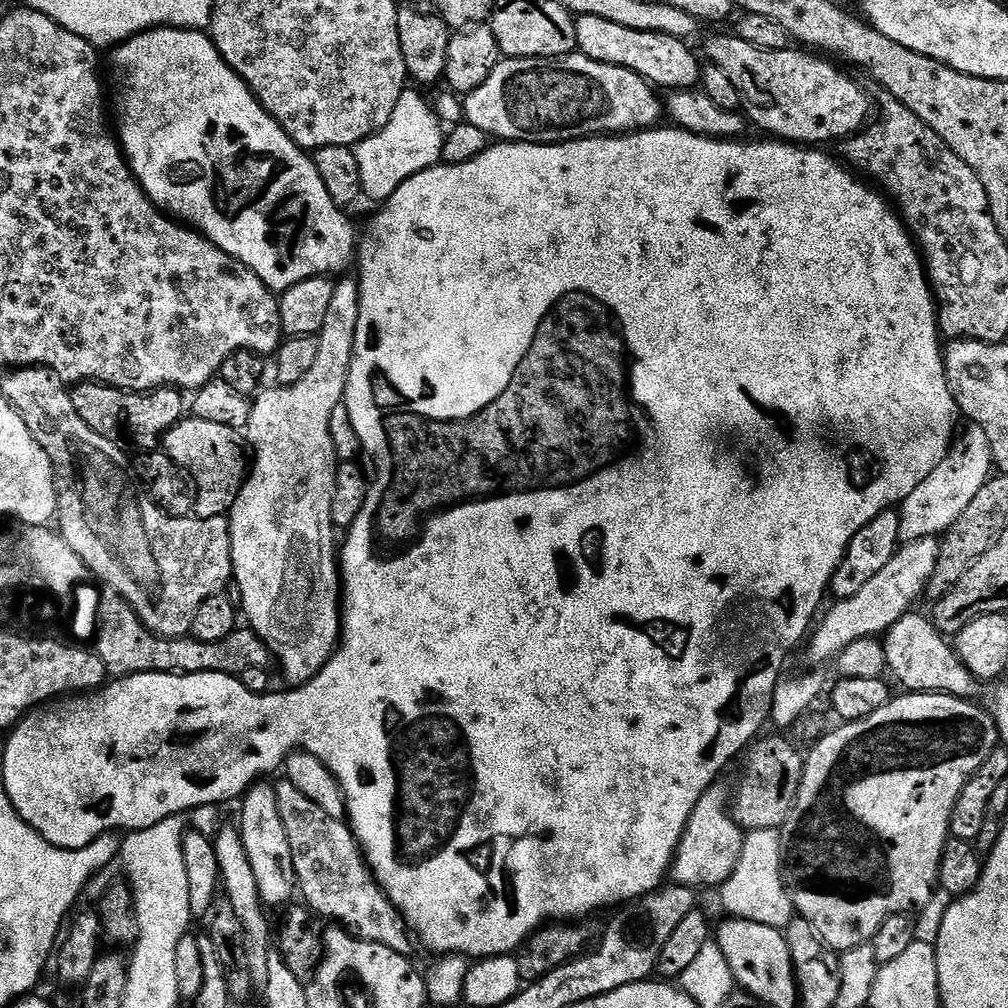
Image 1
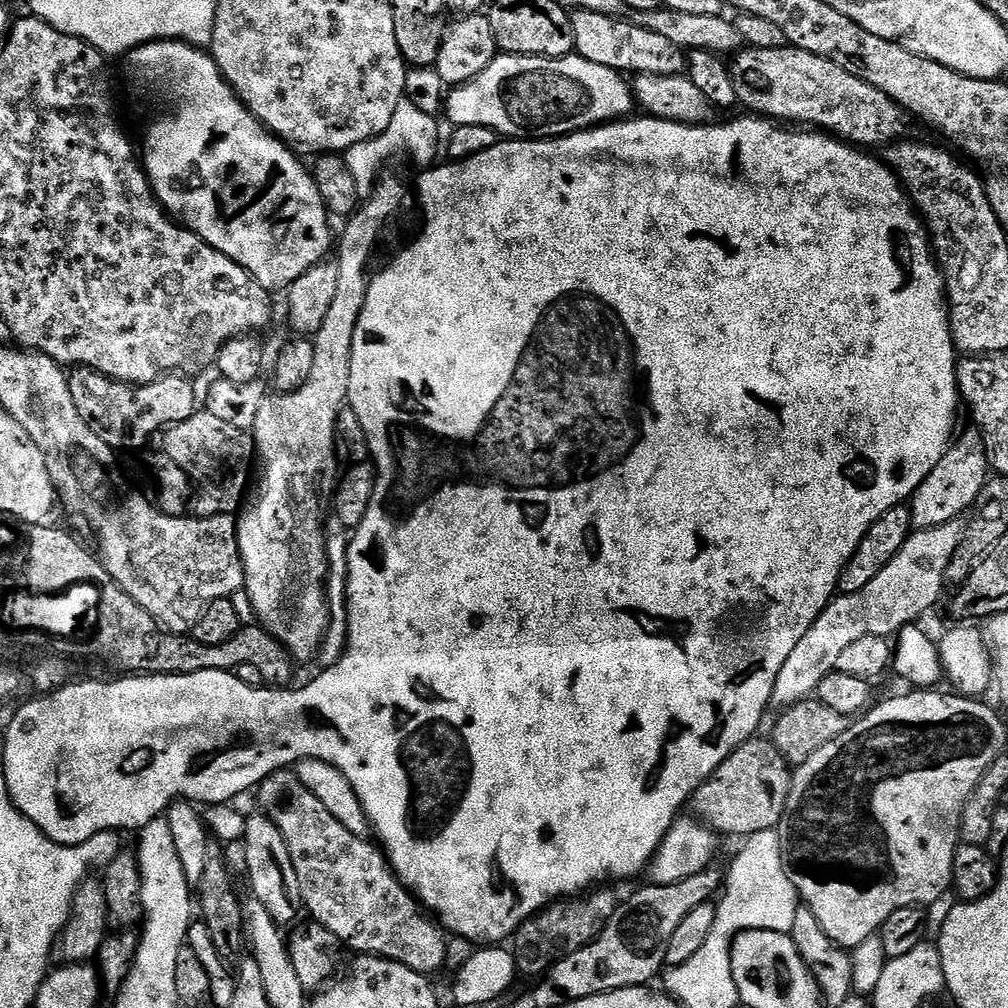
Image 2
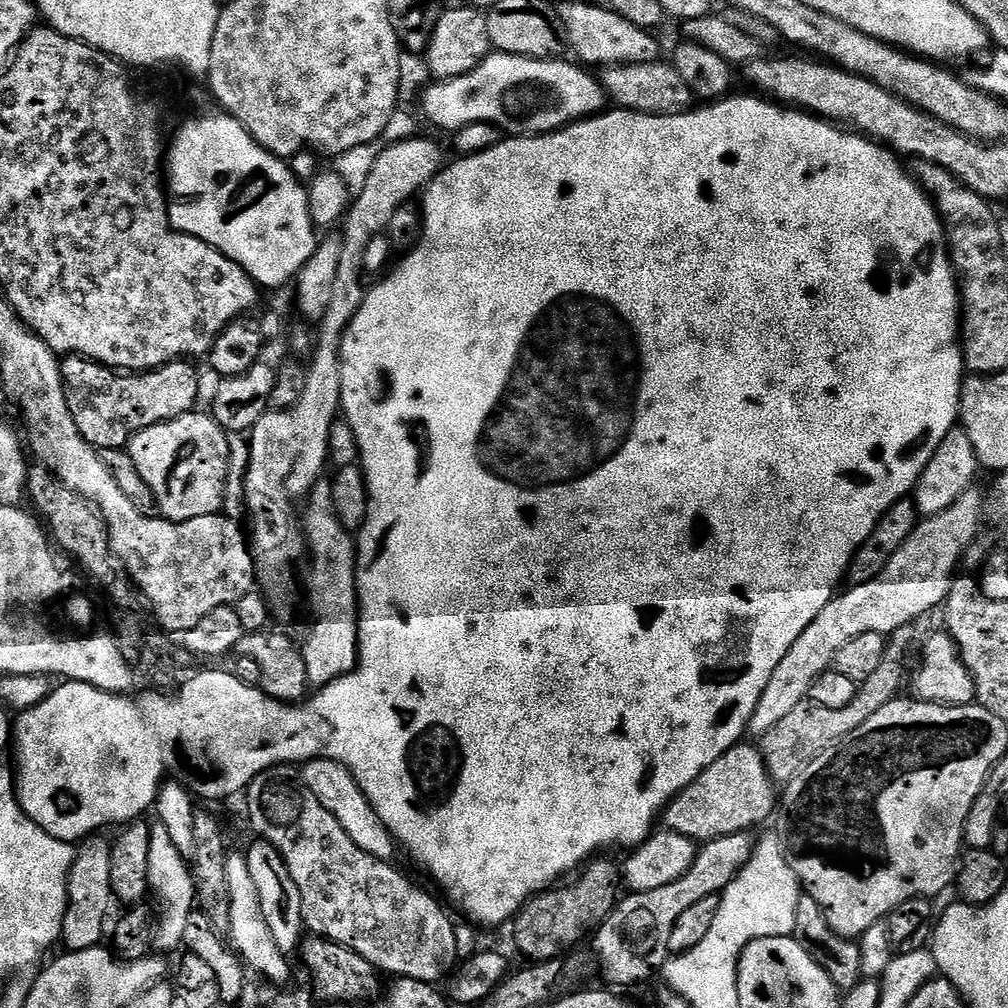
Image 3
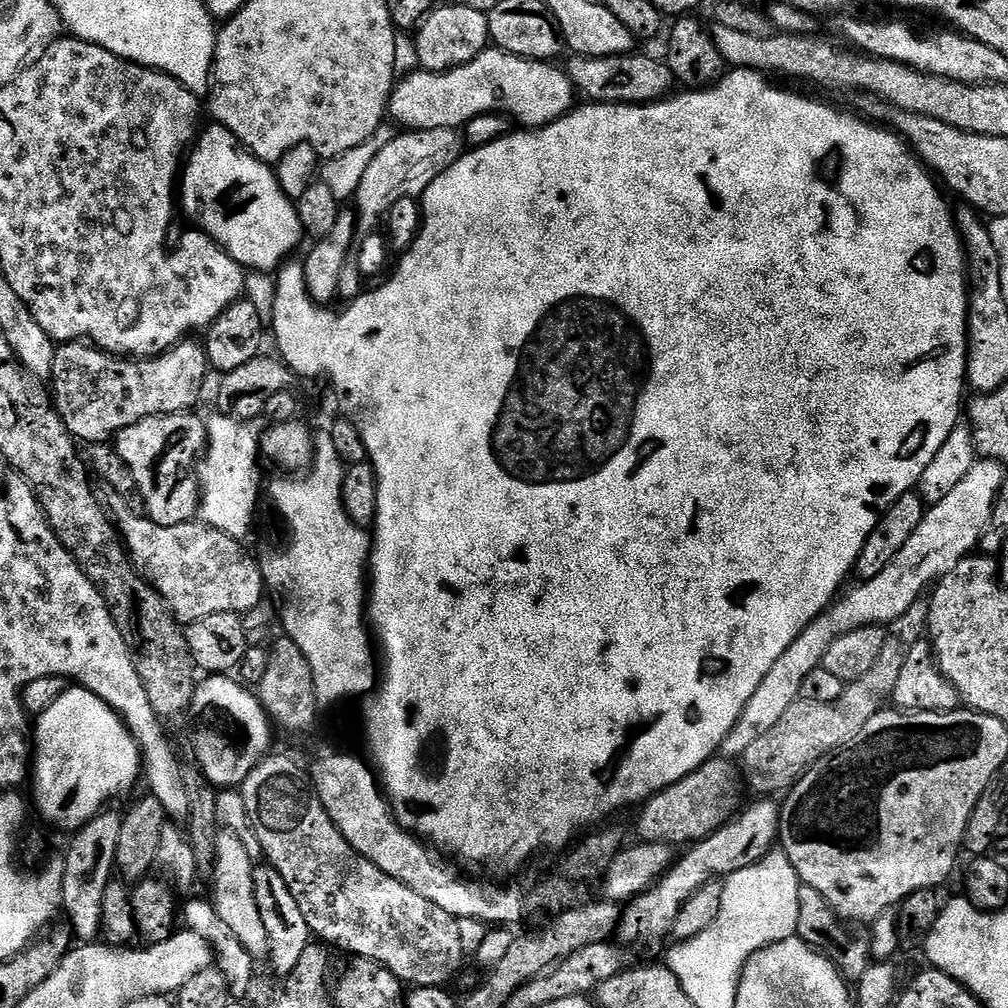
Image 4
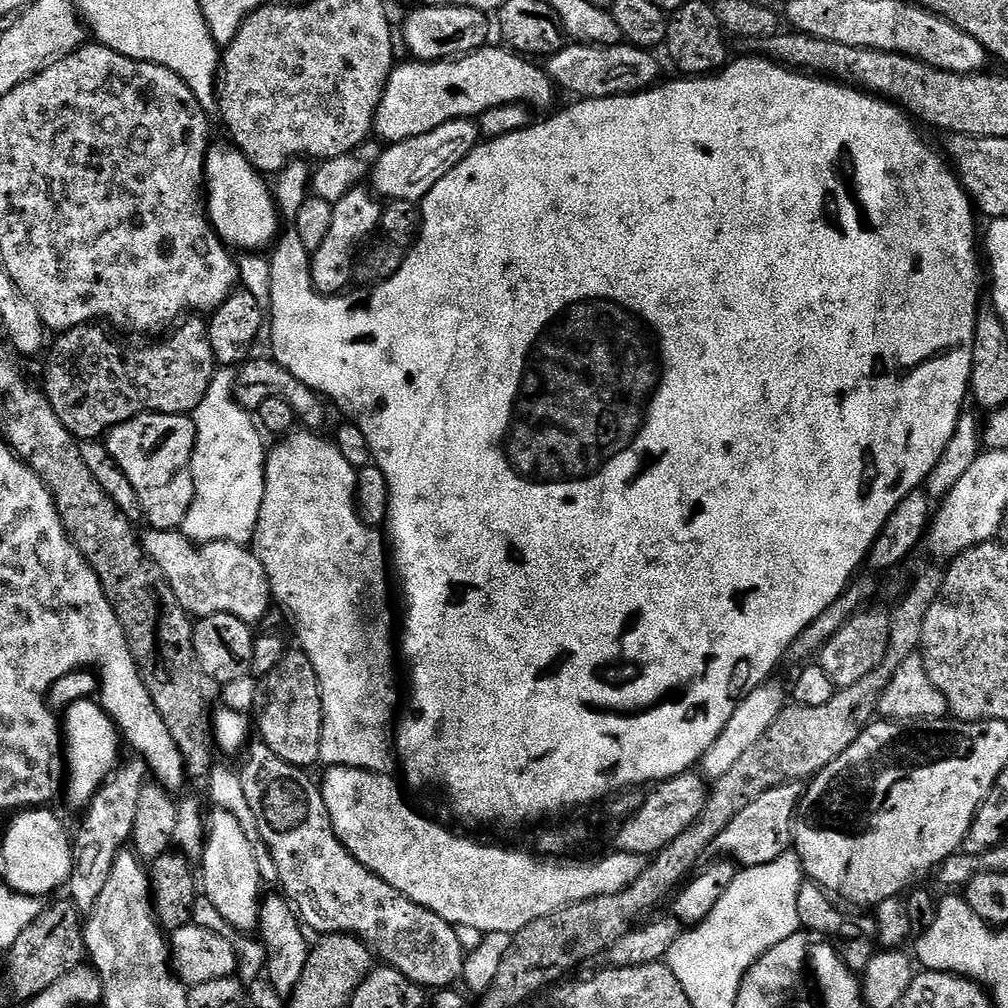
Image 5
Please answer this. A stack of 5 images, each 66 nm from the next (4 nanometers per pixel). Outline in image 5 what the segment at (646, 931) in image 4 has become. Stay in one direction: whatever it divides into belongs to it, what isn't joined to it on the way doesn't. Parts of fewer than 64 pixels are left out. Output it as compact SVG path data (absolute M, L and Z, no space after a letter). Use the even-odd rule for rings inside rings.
M783 784L774 790L766 790L766 794L754 798L746 810L738 810L738 814L730 818L730 826L714 838L711 851L735 862L741 869L774 862L792 848L792 819L796 817L801 795L800 784Z

